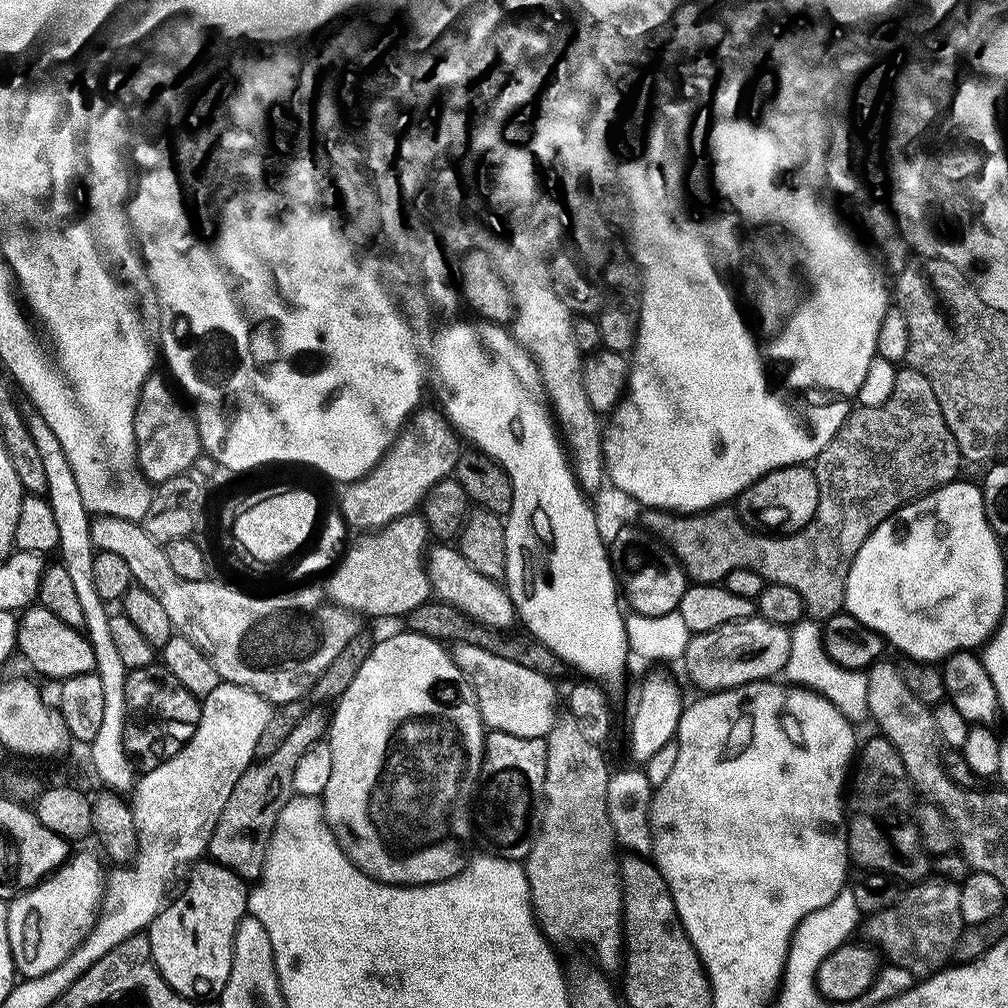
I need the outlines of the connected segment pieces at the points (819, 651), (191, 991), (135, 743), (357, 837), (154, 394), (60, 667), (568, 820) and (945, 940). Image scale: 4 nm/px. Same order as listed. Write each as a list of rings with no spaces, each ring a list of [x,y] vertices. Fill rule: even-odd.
[[[805,618],[791,629],[790,660],[787,662],[785,679],[795,687],[806,688],[826,697],[854,726],[869,721],[868,675],[865,671],[848,670],[834,663],[823,643],[823,627],[812,618]]]
[[[217,862],[197,863],[192,874],[184,893],[173,904],[171,901],[165,907],[151,928],[147,929],[146,935],[152,947],[150,959],[160,971],[165,985],[174,989],[185,1000],[207,1002],[210,998],[218,998],[229,984],[233,969],[234,938],[237,936],[238,926],[249,915],[251,893],[247,883],[236,872]]]
[[[163,666],[129,671],[126,706],[125,746],[145,773],[158,770],[158,766],[173,760],[191,742],[204,713],[202,701],[190,694],[190,690],[186,690],[186,686],[182,686],[182,682]]]
[[[411,630],[405,632],[405,636],[392,636],[381,644],[379,641],[373,647],[362,670],[358,670],[354,682],[335,705],[336,713],[331,713],[330,745],[333,752],[333,773],[330,774],[330,784],[323,794],[322,803],[324,815],[328,817],[328,825],[336,833],[341,846],[356,867],[362,869],[373,880],[379,880],[381,884],[421,888],[423,884],[441,884],[454,878],[470,863],[468,847],[472,844],[472,816],[474,820],[474,805],[477,803],[478,789],[482,784],[486,729],[484,718],[480,715],[480,707],[476,704],[476,690],[464,675],[464,671],[452,661],[451,651],[441,641],[432,640],[426,634]]]
[[[160,375],[149,376],[136,404],[136,460],[138,468],[140,464],[144,471],[143,479],[156,486],[175,476],[189,475],[196,459],[202,456],[200,431],[196,426],[195,415],[182,399],[177,385],[167,375]]]
[[[39,606],[27,609],[19,617],[16,629],[16,646],[19,655],[24,655],[25,662],[38,675],[45,676],[48,680],[63,682],[96,670],[94,650],[85,633],[66,626],[60,618],[50,614],[50,610]]]
[[[568,718],[566,722],[558,722],[554,730],[550,730],[546,737],[546,798],[548,799],[548,808],[544,811],[544,825],[542,834],[534,846],[534,850],[528,855],[526,861],[526,871],[528,873],[528,885],[532,895],[532,911],[536,922],[540,926],[541,932],[548,937],[553,945],[559,944],[581,944],[584,948],[589,948],[596,955],[595,963],[601,969],[616,968],[619,969],[622,964],[622,953],[624,950],[624,886],[622,883],[622,856],[616,853],[618,841],[616,831],[612,825],[610,816],[610,778],[612,772],[608,768],[608,760],[604,757],[605,749],[601,745],[590,742],[586,734],[582,734],[582,726],[578,726],[575,720]]]
[[[929,878],[915,886],[907,889],[909,892],[899,897],[895,904],[882,910],[876,916],[867,917],[862,928],[863,939],[871,947],[877,949],[885,961],[897,964],[904,972],[909,972],[915,978],[927,978],[935,976],[937,972],[944,971],[953,963],[958,946],[958,938],[965,930],[965,922],[962,918],[962,894],[960,885],[941,880]]]

